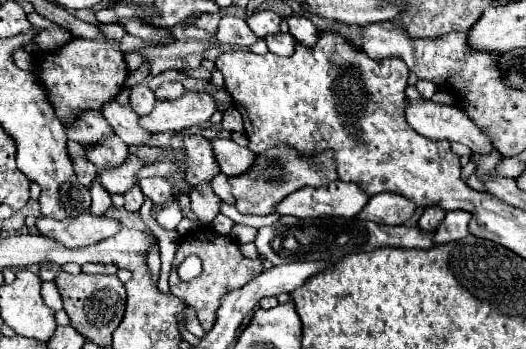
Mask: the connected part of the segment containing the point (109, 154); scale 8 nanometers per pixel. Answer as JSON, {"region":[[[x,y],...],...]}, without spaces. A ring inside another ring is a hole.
{"region":[[[112,135],[112,143],[104,141],[104,143],[98,143],[98,147],[86,147],[86,153],[88,153],[88,159],[98,167],[98,171],[108,171],[118,167],[130,155],[126,143],[122,143],[118,135]]]}

